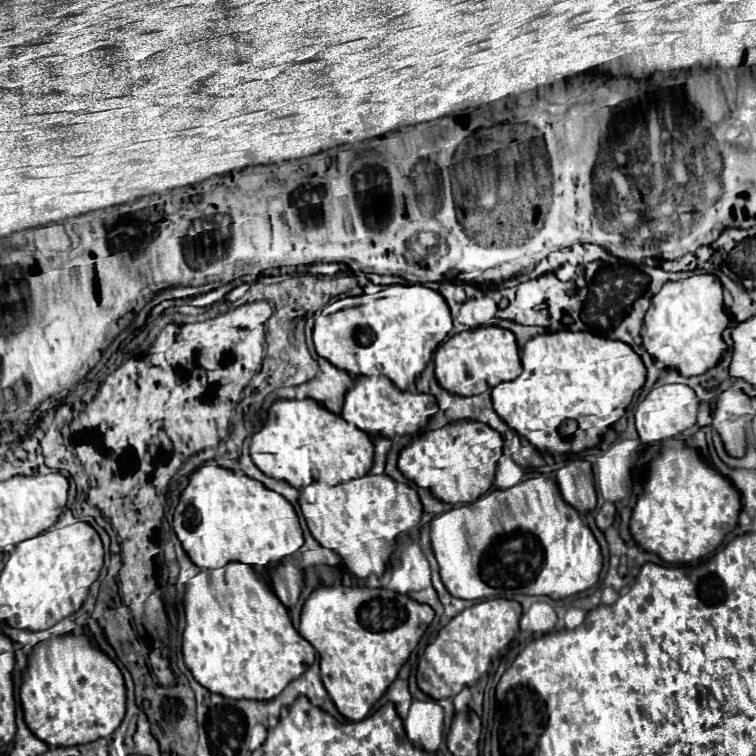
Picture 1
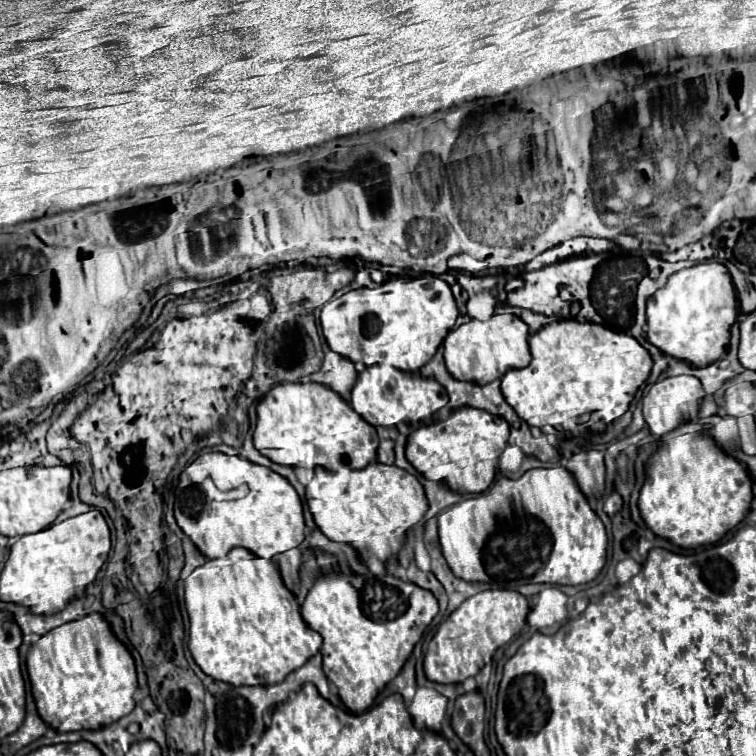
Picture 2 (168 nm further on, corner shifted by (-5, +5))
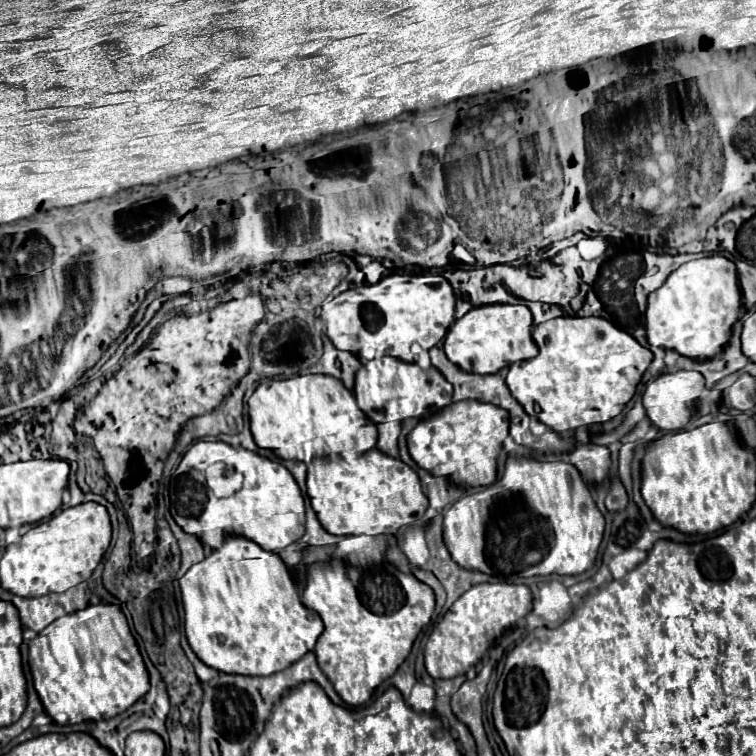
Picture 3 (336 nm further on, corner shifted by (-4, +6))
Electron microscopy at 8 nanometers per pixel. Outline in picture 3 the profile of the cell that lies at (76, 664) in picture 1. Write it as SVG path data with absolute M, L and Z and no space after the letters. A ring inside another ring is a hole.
M117 604L87 606L51 622L29 642L29 666L43 708L57 724L113 718L149 690L145 662Z

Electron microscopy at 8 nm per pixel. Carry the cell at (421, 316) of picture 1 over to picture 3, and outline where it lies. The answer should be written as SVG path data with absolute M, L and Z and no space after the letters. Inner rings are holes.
M423 273L419 275L389 274L383 276L377 284L367 284L341 292L331 302L323 302L321 320L325 324L325 334L337 350L353 352L359 358L373 360L377 354L395 356L405 362L417 362L417 354L411 350L413 344L419 344L423 350L433 348L443 340L449 326L453 324L455 314L455 294L449 282L441 274Z

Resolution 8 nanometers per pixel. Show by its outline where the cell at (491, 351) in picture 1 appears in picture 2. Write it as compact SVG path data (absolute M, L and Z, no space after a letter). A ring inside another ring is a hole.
M492 315L488 321L468 321L444 339L444 361L448 373L458 381L470 381L476 385L492 383L510 369L522 369L530 363L528 327L514 315Z

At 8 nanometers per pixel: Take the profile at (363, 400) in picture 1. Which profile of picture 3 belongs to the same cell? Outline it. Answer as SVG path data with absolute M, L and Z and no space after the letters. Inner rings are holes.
M381 356L365 362L355 374L355 398L359 408L375 424L381 422L401 422L405 418L421 418L429 410L439 410L451 404L453 386L437 368L423 370L417 364L401 362L393 356Z

